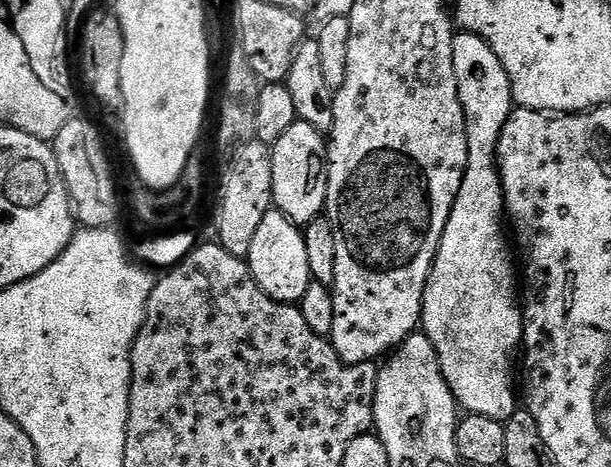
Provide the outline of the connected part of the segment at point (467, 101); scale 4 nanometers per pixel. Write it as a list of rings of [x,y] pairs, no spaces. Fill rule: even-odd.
[[[456,31],[453,68],[457,70],[459,97],[465,114],[469,162],[427,279],[427,289],[423,295],[421,328],[433,342],[443,377],[449,390],[455,395],[456,405],[464,413],[472,416],[484,416],[506,422],[517,410],[516,368],[517,353],[523,343],[523,310],[521,296],[517,291],[517,264],[516,261],[515,264],[511,261],[511,252],[507,249],[506,238],[503,237],[505,205],[503,181],[499,179],[497,157],[501,130],[505,130],[505,122],[509,122],[516,103],[509,74],[505,74],[501,58],[493,54],[485,38],[472,32]]]

